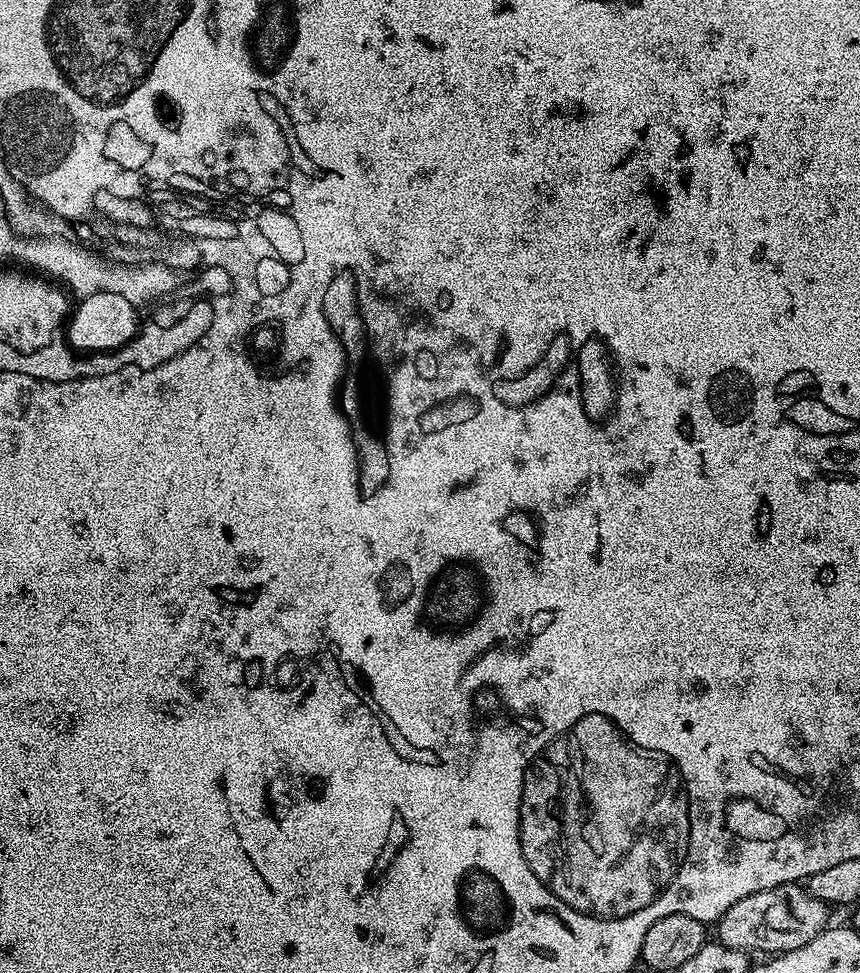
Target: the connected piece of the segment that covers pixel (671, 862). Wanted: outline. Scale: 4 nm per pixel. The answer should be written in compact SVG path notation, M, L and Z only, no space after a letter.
M583 716L573 728L566 730L558 739L551 740L529 764L528 773L524 775L524 789L520 799L520 845L526 858L526 866L530 866L533 874L562 902L566 902L566 906L587 916L596 916L600 920L617 920L650 906L650 902L654 902L654 898L676 877L676 871L680 869L680 863L688 853L689 838L688 796L684 792L684 781L680 778L680 771L661 752L632 743L608 716Z

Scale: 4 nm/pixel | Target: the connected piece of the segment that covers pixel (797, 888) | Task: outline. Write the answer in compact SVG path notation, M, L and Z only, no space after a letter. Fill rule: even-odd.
M803 883L783 884L750 894L750 898L742 898L742 902L734 902L734 906L730 906L730 910L726 910L724 917L715 925L714 936L719 943L749 954L789 952L798 950L798 946L806 946L806 942L814 942L814 938L829 927L828 912L829 905L814 898Z

